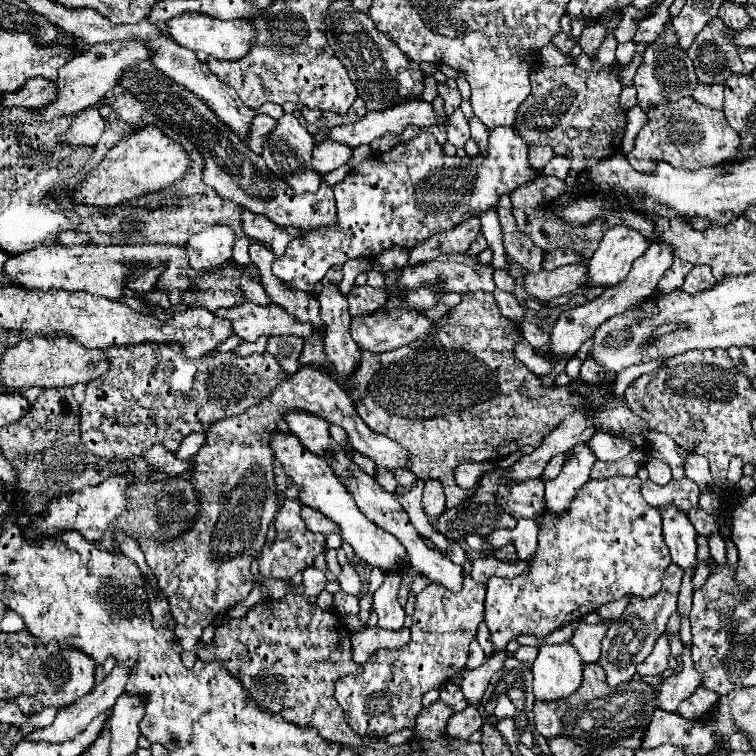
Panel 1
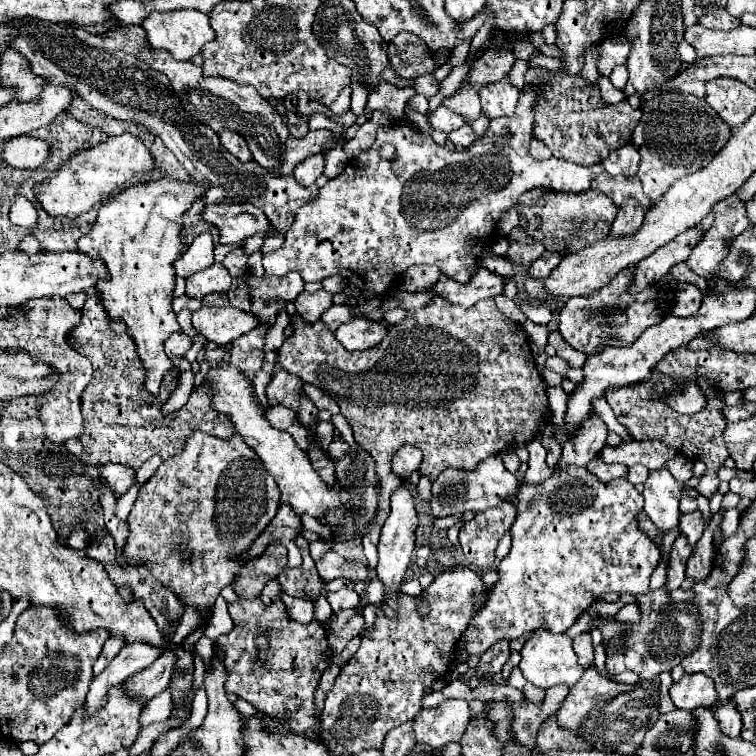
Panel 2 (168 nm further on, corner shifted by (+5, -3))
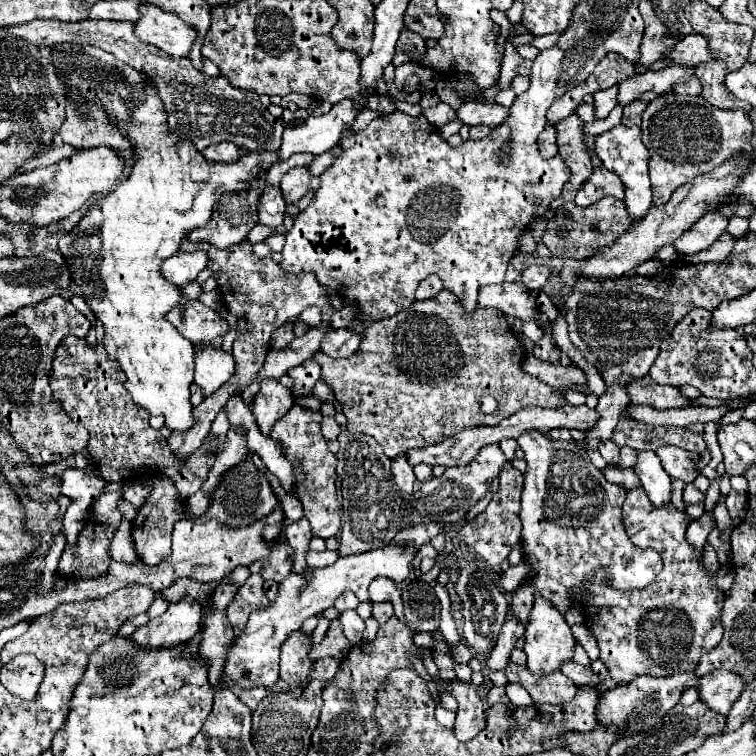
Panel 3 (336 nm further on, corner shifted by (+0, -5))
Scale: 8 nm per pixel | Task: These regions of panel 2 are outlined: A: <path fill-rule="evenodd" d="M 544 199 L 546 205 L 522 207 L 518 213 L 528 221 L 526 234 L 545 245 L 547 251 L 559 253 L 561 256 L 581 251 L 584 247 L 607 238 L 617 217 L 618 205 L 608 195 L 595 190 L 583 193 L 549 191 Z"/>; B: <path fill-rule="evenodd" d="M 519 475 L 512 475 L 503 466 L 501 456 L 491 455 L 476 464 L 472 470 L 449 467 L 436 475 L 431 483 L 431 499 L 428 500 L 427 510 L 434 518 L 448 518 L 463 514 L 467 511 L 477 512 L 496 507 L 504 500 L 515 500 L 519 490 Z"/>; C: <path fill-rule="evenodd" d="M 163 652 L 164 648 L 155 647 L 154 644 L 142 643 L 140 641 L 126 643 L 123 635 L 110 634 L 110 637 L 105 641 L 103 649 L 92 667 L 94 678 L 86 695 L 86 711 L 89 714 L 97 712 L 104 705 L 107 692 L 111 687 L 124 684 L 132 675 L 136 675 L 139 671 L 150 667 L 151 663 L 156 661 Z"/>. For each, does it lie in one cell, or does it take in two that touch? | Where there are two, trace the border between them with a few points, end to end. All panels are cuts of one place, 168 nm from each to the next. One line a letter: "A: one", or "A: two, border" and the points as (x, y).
A: one
B: one
C: two, border (126, 644), (110, 661), (94, 676)

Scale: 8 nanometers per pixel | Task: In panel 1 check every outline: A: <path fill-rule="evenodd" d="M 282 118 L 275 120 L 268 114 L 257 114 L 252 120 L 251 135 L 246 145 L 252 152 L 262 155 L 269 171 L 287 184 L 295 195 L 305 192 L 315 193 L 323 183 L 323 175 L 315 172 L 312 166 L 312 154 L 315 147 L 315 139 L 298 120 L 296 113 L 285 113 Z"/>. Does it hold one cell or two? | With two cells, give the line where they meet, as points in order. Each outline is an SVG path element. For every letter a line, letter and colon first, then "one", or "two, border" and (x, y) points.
A: two, border (277, 120), (263, 143), (261, 154)

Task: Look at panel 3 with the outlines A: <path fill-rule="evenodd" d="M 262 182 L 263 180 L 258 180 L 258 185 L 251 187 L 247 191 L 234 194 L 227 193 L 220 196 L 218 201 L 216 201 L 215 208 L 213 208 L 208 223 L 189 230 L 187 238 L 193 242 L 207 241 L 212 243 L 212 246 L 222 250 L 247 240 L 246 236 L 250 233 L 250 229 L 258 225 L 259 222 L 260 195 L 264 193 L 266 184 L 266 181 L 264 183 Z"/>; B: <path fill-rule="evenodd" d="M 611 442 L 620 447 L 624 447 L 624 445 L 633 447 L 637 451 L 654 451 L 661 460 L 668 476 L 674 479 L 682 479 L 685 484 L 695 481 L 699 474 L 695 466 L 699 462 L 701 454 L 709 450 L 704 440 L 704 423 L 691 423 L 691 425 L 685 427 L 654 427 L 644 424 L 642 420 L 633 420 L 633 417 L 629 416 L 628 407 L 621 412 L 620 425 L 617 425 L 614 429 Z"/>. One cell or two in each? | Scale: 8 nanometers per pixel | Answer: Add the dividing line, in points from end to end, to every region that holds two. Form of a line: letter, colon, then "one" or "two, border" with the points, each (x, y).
A: one
B: two, border (654, 451), (659, 446), (674, 445), (700, 454)

